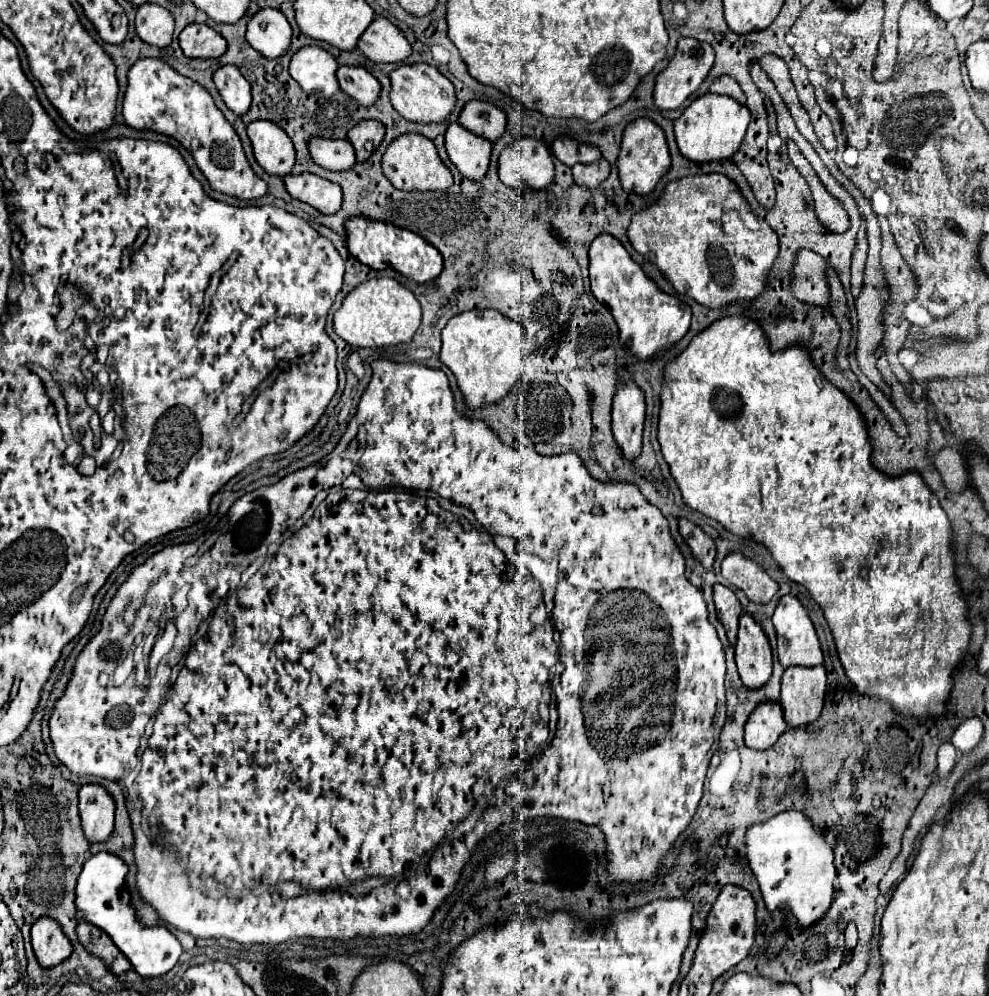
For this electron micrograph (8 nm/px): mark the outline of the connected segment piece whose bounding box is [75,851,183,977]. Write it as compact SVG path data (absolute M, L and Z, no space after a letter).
M109 851L91 855L77 881L77 899L75 899L77 909L83 913L83 919L91 921L93 925L103 929L113 939L113 943L131 961L133 969L141 977L165 975L169 969L173 969L173 965L181 957L181 953L183 953L181 943L165 927L145 927L145 925L137 923L135 917L123 915L123 913L135 913L135 909L131 907L131 899L125 891L127 873L129 873L129 867L125 865L125 861L121 857L117 857Z

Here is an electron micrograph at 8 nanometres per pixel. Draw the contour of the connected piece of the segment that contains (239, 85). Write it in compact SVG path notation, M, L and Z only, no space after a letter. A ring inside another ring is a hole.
M233 65L221 67L213 75L213 81L215 81L225 105L235 115L243 115L245 111L249 111L249 107L251 107L251 85L237 71L237 67L233 67Z

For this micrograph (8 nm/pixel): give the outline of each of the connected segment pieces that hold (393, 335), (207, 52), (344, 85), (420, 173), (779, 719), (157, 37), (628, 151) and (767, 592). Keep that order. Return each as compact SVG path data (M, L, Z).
M375 277L359 283L335 311L335 333L353 347L387 347L411 341L421 323L421 305L415 295L391 277Z
M191 23L179 35L181 49L187 57L221 57L227 51L227 41L221 33L205 23Z
M343 65L337 69L337 81L339 87L357 99L361 105L369 107L369 103L377 101L379 95L379 81L365 69L365 67L353 67L353 65Z
M405 133L389 143L383 155L383 173L401 191L441 191L453 185L453 175L437 155L433 141L419 133Z
M779 701L759 703L745 725L745 745L751 749L769 749L787 729Z
M143 3L135 17L137 35L155 47L167 47L173 39L173 15L155 3Z
M637 117L633 119L625 131L623 131L623 141L621 141L621 151L617 159L617 169L619 169L619 179L625 191L637 191L637 195L647 195L655 189L659 179L669 171L669 149L665 141L665 133L657 123L653 123L647 117Z
M729 553L721 563L721 573L753 603L769 603L771 597L779 591L777 581L773 581L761 565L743 557L741 553Z

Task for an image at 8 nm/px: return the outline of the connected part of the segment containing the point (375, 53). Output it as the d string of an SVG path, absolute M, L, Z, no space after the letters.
M377 15L369 29L365 29L357 47L375 63L401 63L411 55L411 45L405 35L381 15Z

